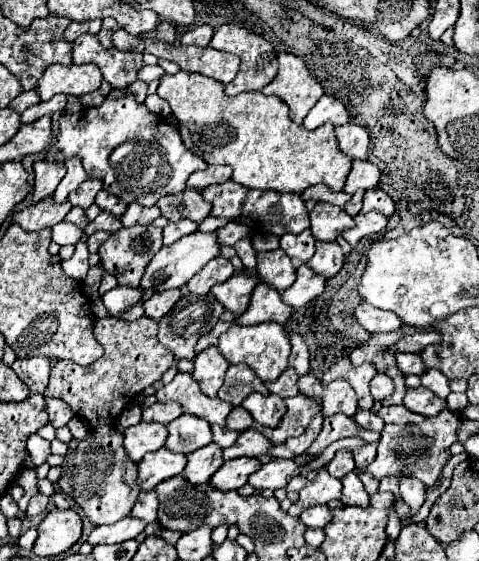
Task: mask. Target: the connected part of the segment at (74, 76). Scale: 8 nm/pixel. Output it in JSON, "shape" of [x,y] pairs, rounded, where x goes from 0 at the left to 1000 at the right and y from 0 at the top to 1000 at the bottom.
{"shape":[[[111,114],[81,139],[77,164],[86,178],[102,178],[123,164],[148,168],[148,171],[177,171],[186,164],[198,164],[211,143],[215,143],[211,125],[198,114],[169,114],[169,118]]]}

